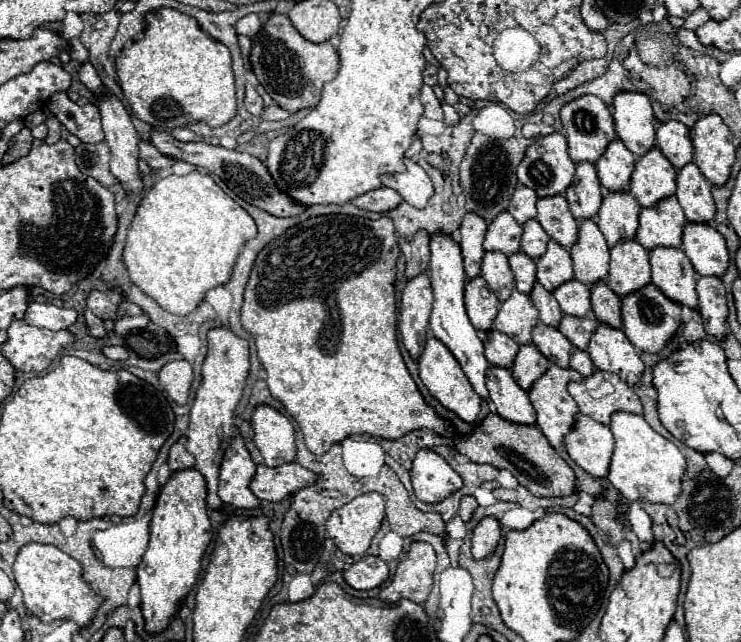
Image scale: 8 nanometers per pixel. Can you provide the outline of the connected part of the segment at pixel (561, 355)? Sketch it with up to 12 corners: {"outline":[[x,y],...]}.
{"outline":[[539,323],[533,343],[553,365],[569,369],[573,345]]}

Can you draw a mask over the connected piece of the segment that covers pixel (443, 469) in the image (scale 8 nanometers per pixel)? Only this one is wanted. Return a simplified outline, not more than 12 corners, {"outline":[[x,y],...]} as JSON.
{"outline":[[431,449],[413,461],[415,497],[439,503],[463,487]]}

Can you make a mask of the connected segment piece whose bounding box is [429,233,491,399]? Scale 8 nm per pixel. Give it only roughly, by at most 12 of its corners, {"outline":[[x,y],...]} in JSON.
{"outline":[[431,237],[431,333],[489,399],[483,341],[465,303],[461,247]]}

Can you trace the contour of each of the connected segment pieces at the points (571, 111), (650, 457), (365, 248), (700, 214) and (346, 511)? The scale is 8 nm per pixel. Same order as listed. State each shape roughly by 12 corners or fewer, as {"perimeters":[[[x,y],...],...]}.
{"perimeters":[[[593,95],[567,103],[561,123],[573,163],[595,165],[617,137]],[[641,415],[611,417],[609,483],[673,505],[685,457]],[[311,217],[241,325],[323,455],[453,433],[397,347],[389,217]],[[695,163],[677,171],[675,195],[689,223],[715,219],[711,183]],[[363,493],[331,513],[327,533],[363,557],[383,519],[383,497]]]}

